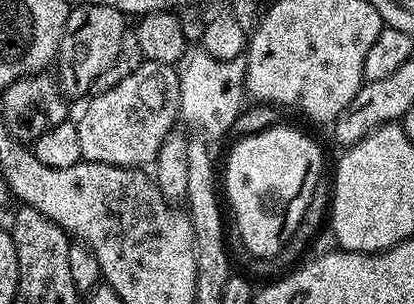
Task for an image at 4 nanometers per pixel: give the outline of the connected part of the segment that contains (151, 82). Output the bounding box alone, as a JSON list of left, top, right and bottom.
[75,60,181,169]

